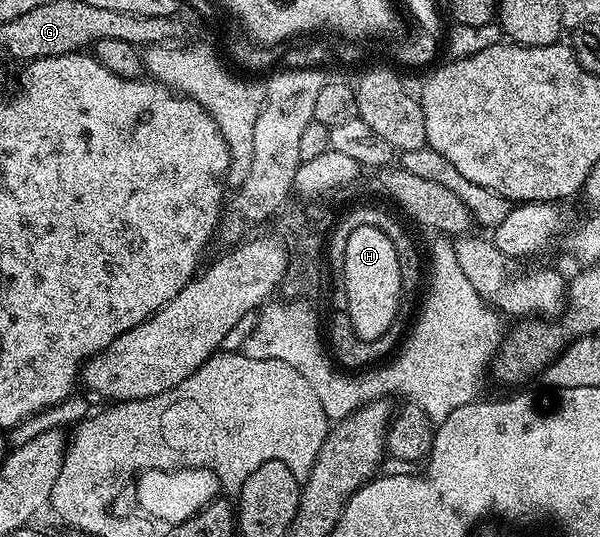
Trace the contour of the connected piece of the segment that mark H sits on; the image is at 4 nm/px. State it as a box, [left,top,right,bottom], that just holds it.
[342,227,406,341]

